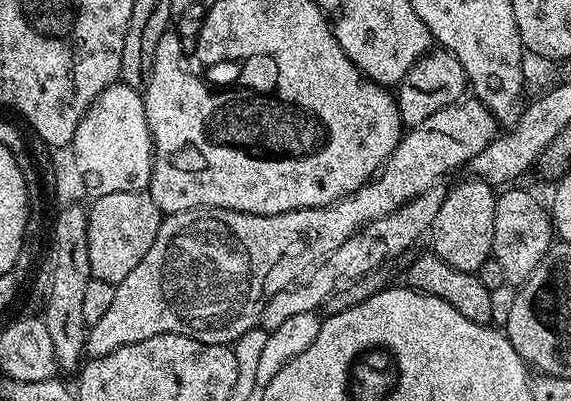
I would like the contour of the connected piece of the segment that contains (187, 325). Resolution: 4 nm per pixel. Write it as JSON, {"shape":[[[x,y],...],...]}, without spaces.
{"shape":[[[462,98],[411,127],[374,179],[327,208],[301,208],[267,216],[204,207],[169,213],[163,219],[156,242],[152,242],[148,254],[144,254],[136,270],[132,270],[132,274],[116,286],[116,298],[112,298],[110,309],[102,315],[100,322],[89,325],[85,355],[93,358],[112,354],[112,350],[120,346],[144,342],[144,338],[156,338],[156,334],[165,332],[196,338],[205,344],[233,345],[234,341],[248,334],[248,330],[259,327],[264,306],[272,297],[305,277],[315,265],[344,246],[344,242],[348,242],[348,238],[355,236],[364,225],[392,214],[402,204],[424,194],[424,190],[435,187],[461,164],[462,167],[469,165],[499,132],[498,121],[485,105],[473,98]]]}

